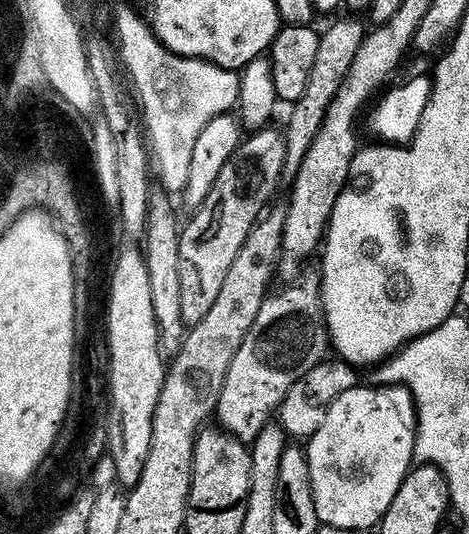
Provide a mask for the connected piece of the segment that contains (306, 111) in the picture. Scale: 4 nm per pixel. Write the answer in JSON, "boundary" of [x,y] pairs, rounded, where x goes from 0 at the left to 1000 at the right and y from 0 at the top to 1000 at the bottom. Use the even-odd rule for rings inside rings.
{"boundary":[[[768,32],[742,34],[751,36],[716,36],[693,58],[684,56],[680,60],[678,101],[670,107],[667,127],[661,129],[661,152],[652,152],[652,169],[646,170],[644,182],[635,182],[635,189],[612,202],[614,232],[603,232],[601,238],[606,270],[610,272],[610,301],[601,309],[599,337],[620,339],[631,333],[635,316],[644,309],[644,294],[652,294],[652,279],[661,279],[661,272],[670,264],[670,257],[695,219],[695,204],[704,204],[704,189],[712,189],[738,137],[746,137],[746,122],[755,122],[755,105],[763,101],[763,84],[772,84],[780,64],[780,49],[776,51],[778,37],[774,34],[770,34],[772,37],[768,37]]]}

